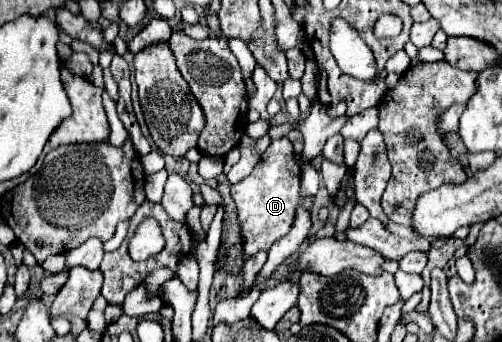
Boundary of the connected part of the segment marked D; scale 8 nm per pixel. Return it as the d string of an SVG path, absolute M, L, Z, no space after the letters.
M288 137L272 141L254 171L240 183L232 185L232 199L238 207L244 259L256 255L258 251L268 251L276 241L288 235L298 207L308 211L314 207L314 197L304 197L300 193L300 167L296 163L294 145Z

